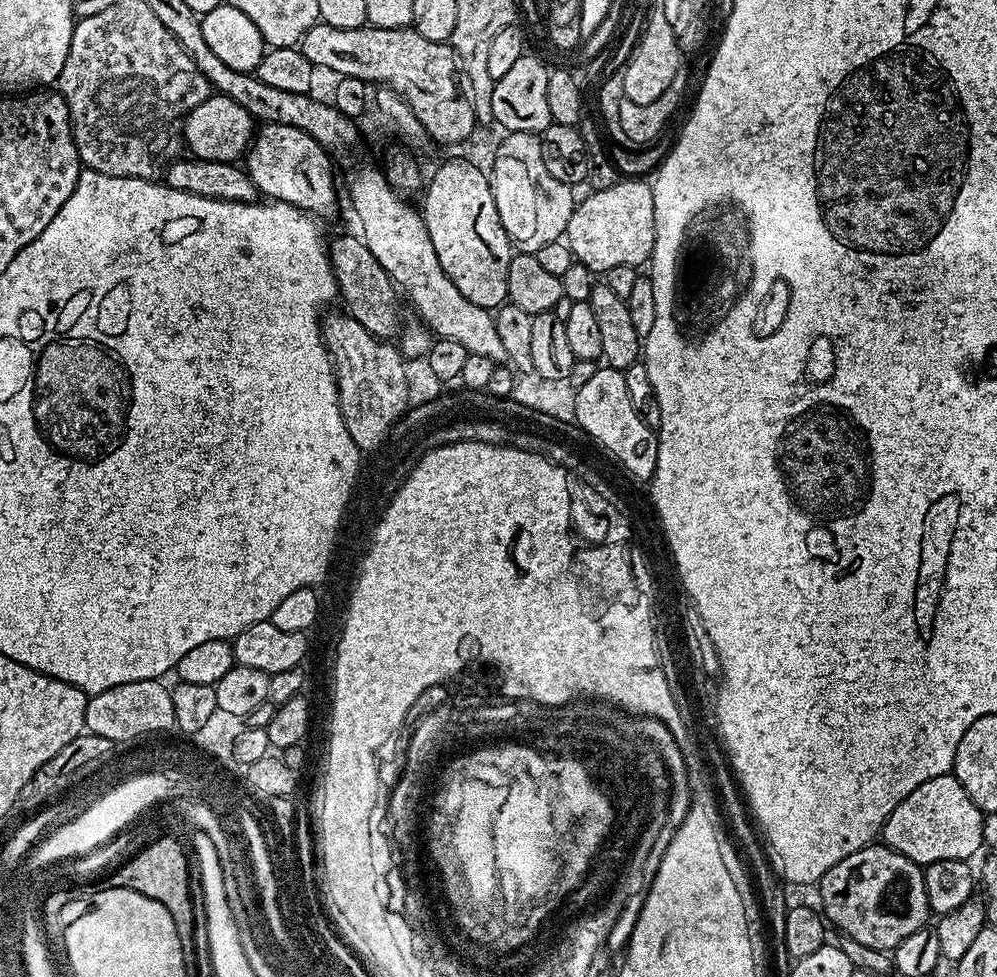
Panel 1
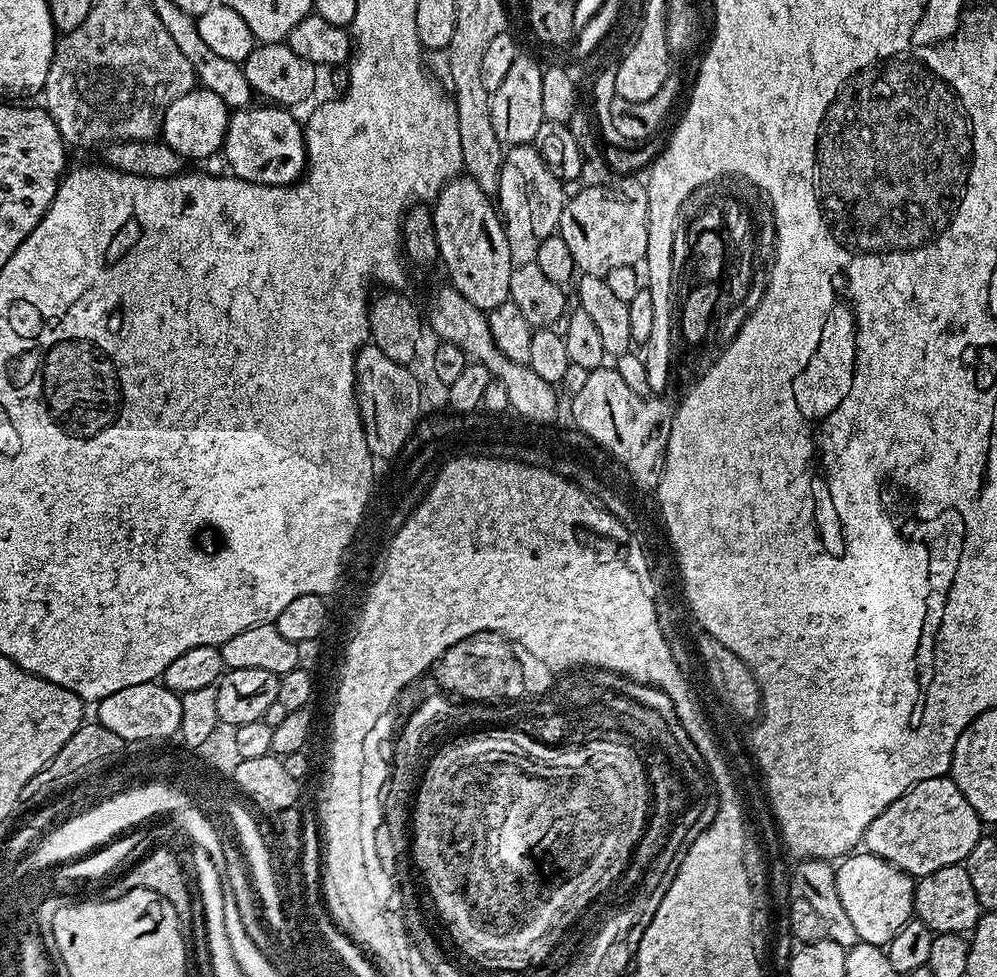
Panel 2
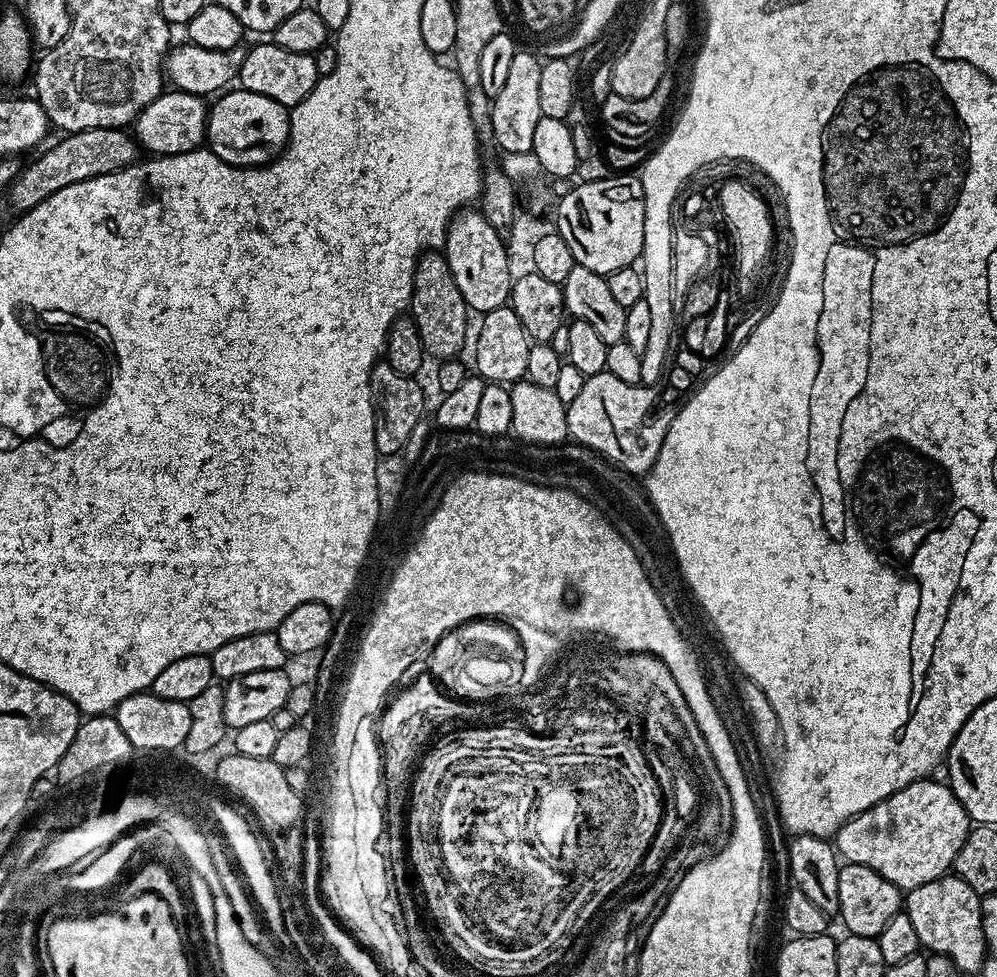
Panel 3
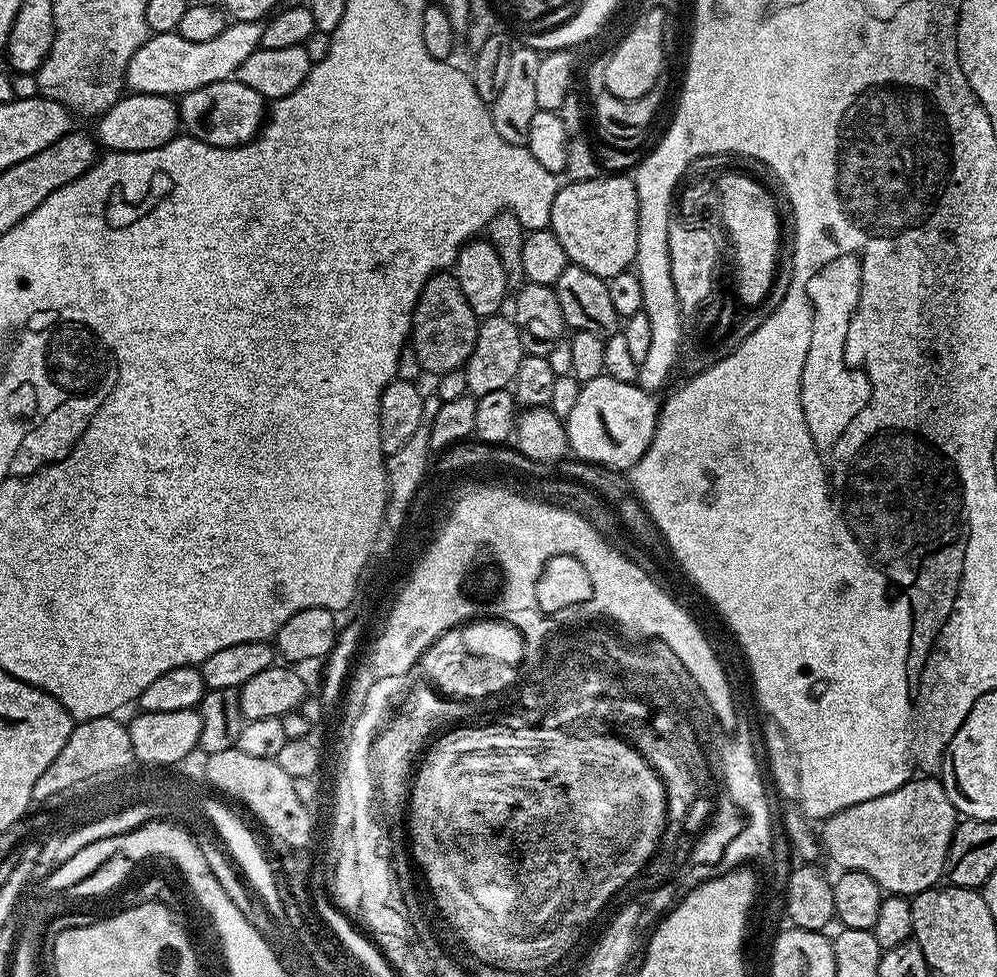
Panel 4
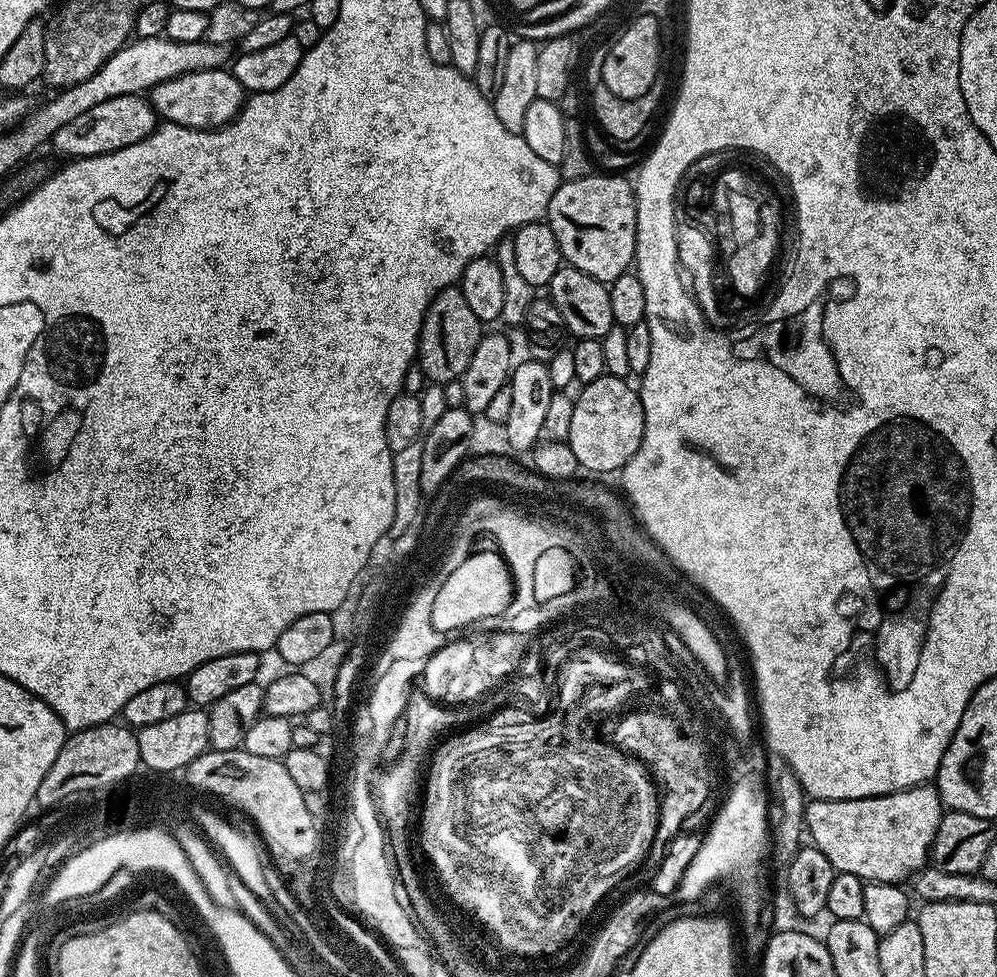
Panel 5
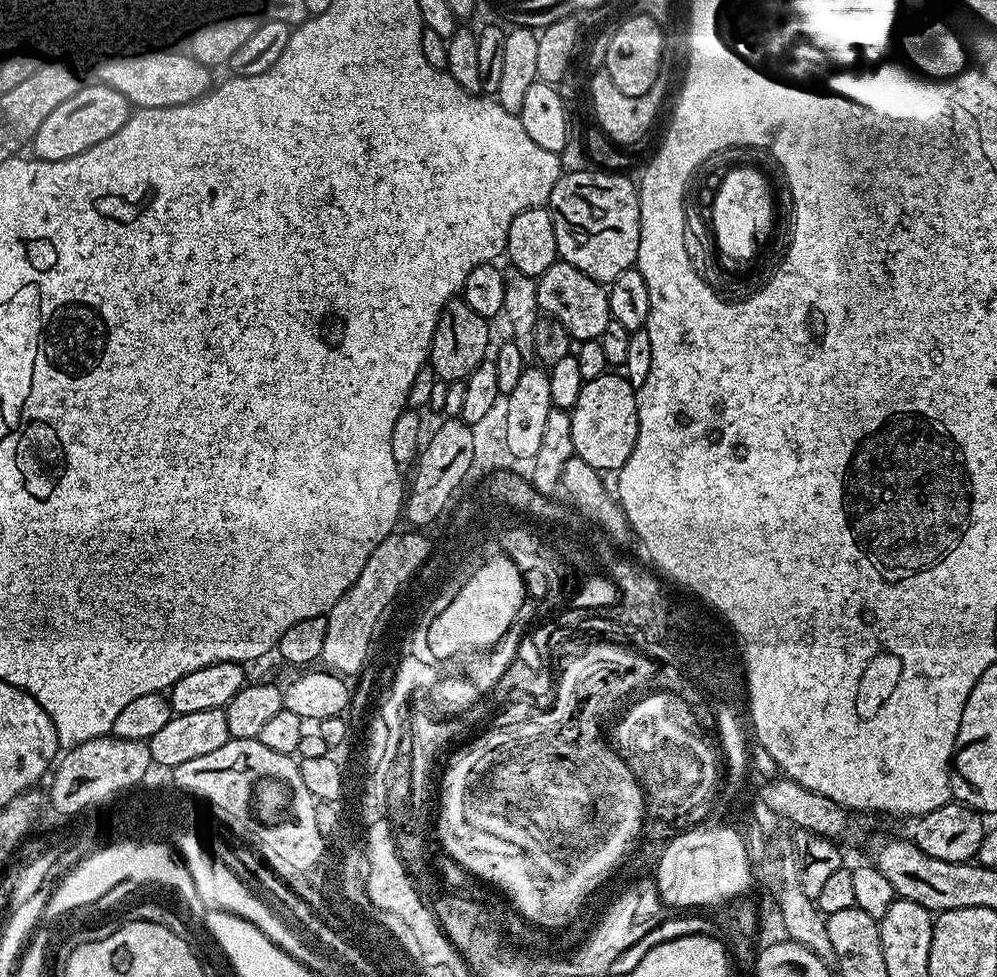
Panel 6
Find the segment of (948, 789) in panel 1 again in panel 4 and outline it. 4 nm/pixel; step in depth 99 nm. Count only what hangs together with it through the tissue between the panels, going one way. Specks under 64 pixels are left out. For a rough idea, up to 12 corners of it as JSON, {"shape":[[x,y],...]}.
{"shape":[[908,780],[823,821],[837,869],[911,898],[941,883],[958,813]]}

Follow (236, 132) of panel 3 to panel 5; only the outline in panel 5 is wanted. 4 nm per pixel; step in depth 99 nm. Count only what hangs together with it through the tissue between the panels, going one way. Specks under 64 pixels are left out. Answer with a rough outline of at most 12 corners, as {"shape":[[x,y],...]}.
{"shape":[[227,67],[150,89],[161,121],[221,128],[244,107]]}

